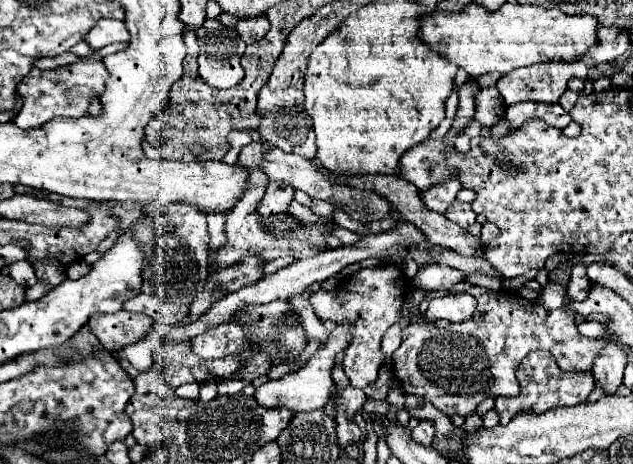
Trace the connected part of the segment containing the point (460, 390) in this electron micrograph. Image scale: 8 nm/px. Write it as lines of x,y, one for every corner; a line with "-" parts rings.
469,285
469,293
477,299
473,317
469,321
451,323
445,329
437,329
433,321
425,319
431,299
431,295
427,295
419,305
421,317
403,329
401,347
393,353
393,375
401,383
401,391
425,397
449,417
473,415
477,405
487,397
519,395
515,371
533,349
549,351
565,372
583,373
591,371
599,351
605,347
603,339
583,337
573,321
573,311
565,307
551,311
541,303
475,285

